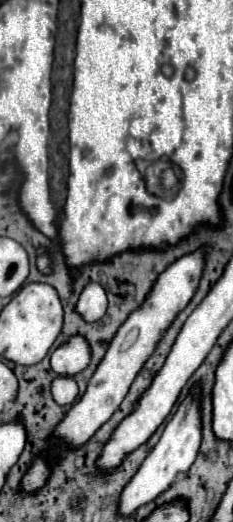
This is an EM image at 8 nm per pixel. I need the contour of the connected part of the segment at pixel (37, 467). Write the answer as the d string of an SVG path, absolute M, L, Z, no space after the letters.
M39 455L39 457L33 459L29 471L27 471L25 477L23 477L23 491L33 493L33 491L41 489L41 487L45 485L47 477L49 477L49 463L47 463L45 457Z

